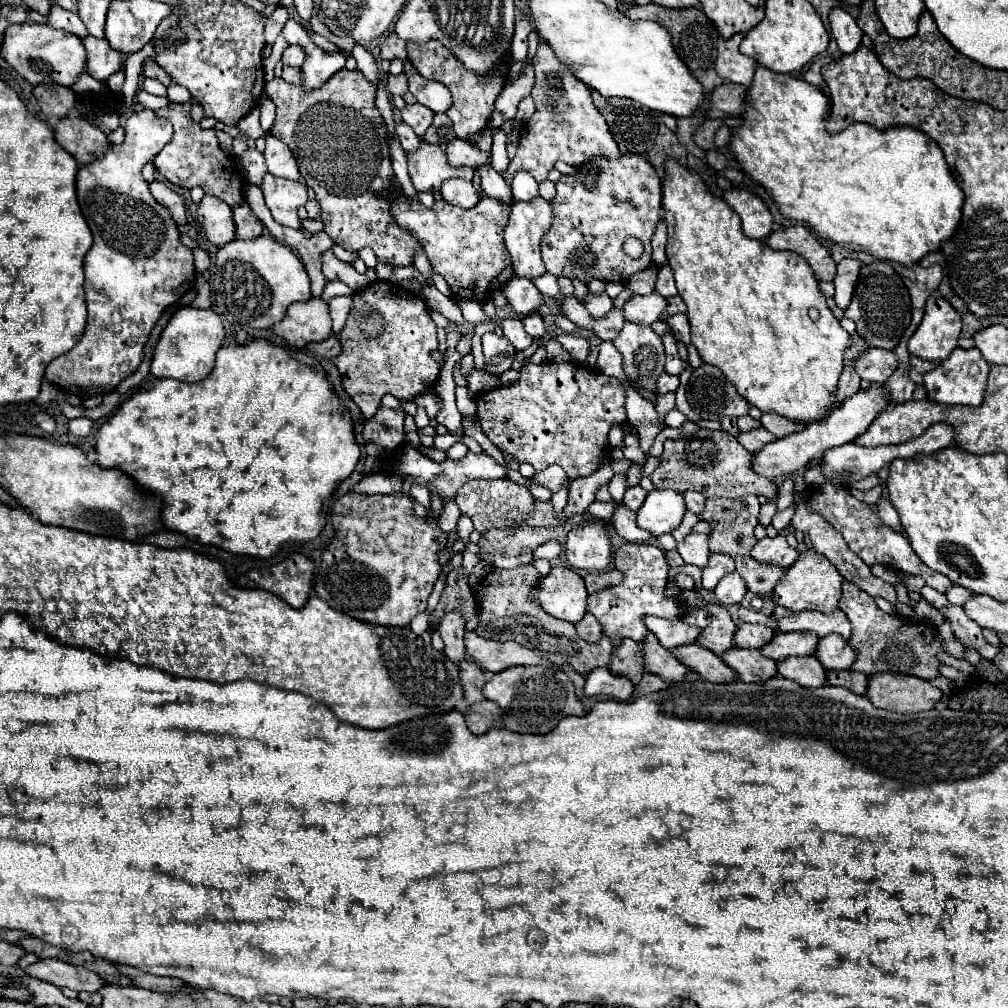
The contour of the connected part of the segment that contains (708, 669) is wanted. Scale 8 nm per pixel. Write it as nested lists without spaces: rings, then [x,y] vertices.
[[[696,643],[676,647],[676,649],[672,649],[672,653],[680,663],[698,671],[702,675],[702,679],[706,679],[706,681],[730,683],[730,681],[736,679],[734,669],[730,669],[716,653],[712,653],[708,649],[702,649]]]

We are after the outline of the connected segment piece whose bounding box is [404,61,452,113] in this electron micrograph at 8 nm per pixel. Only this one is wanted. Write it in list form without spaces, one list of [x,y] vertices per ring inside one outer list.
[[[404,61],[404,71],[410,75],[410,93],[420,105],[430,107],[434,113],[444,113],[450,109],[452,97],[442,83],[426,81],[424,77],[420,77],[410,61]]]

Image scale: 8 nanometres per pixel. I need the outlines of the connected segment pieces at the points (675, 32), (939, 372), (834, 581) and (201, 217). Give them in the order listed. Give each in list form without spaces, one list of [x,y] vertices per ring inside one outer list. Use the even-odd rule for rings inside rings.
[[[654,3],[648,5],[636,5],[630,7],[630,11],[626,13],[632,21],[640,21],[640,19],[650,19],[660,23],[664,29],[670,31],[672,35],[672,45],[674,51],[678,53],[678,57],[684,61],[684,65],[690,69],[690,73],[694,77],[700,77],[706,69],[710,69],[716,61],[716,43],[718,43],[718,29],[716,25],[700,11],[700,9],[666,9]]]
[[[956,347],[948,359],[944,359],[936,369],[928,371],[924,375],[924,387],[928,393],[928,399],[936,403],[946,403],[946,405],[980,405],[986,389],[986,379],[988,379],[988,363],[982,357],[982,353],[972,347],[972,349],[962,349]]]
[[[806,549],[798,555],[794,565],[786,571],[786,575],[776,583],[772,591],[774,603],[778,603],[784,609],[790,611],[820,611],[820,613],[832,613],[838,609],[838,599],[840,599],[840,585],[842,585],[842,575],[826,561],[826,557],[818,555],[814,549]]]
[[[204,195],[198,203],[196,219],[200,221],[206,237],[216,247],[222,247],[234,241],[234,221],[232,221],[232,207],[220,201],[218,197]]]

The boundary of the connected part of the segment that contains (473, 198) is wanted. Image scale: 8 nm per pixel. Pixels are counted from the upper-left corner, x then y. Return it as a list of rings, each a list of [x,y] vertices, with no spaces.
[[[448,179],[442,183],[440,187],[442,199],[448,201],[450,205],[462,207],[462,209],[470,209],[480,201],[480,195],[474,187],[472,181],[464,181],[464,179]]]

